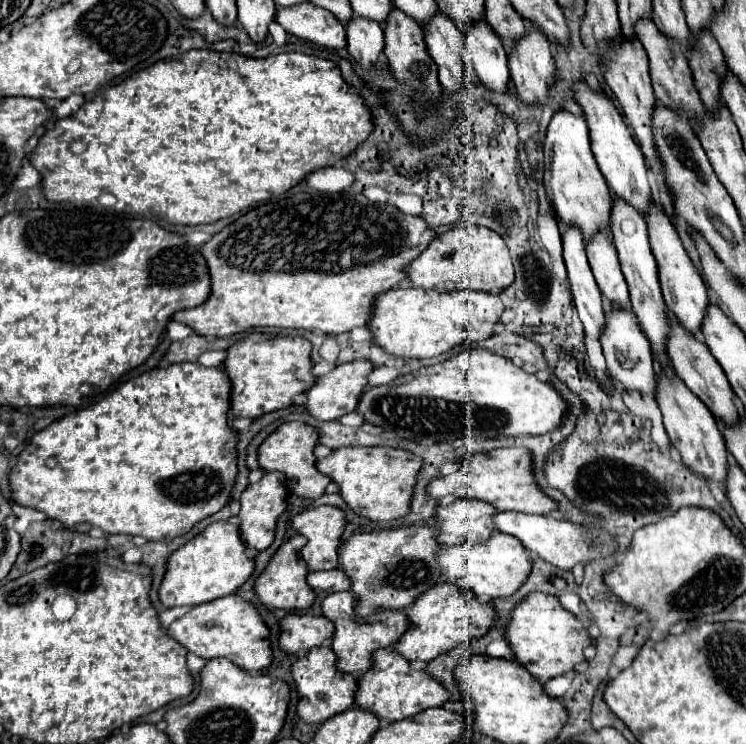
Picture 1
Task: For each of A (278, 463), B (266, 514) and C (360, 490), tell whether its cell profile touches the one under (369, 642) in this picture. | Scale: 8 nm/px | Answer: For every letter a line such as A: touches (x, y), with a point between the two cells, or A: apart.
A: apart
B: apart
C: apart

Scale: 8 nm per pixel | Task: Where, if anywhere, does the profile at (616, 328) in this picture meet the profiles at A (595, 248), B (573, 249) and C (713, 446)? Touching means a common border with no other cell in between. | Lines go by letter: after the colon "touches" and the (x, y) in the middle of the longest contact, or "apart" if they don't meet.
A: touches (619, 311)
B: touches (605, 323)
C: touches (656, 386)

